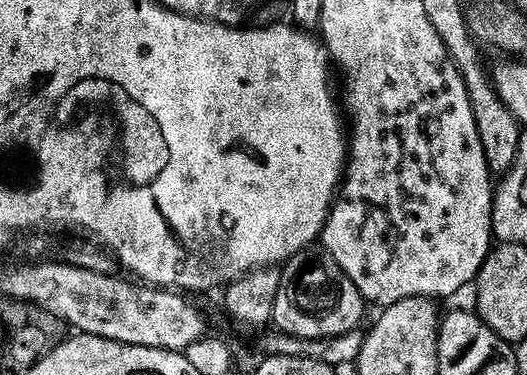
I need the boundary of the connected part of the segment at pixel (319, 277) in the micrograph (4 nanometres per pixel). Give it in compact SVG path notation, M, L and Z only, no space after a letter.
M310 245L303 248L285 260L280 272L279 293L271 316L276 330L300 339L330 339L332 335L354 331L361 325L367 310L366 301L325 247Z

